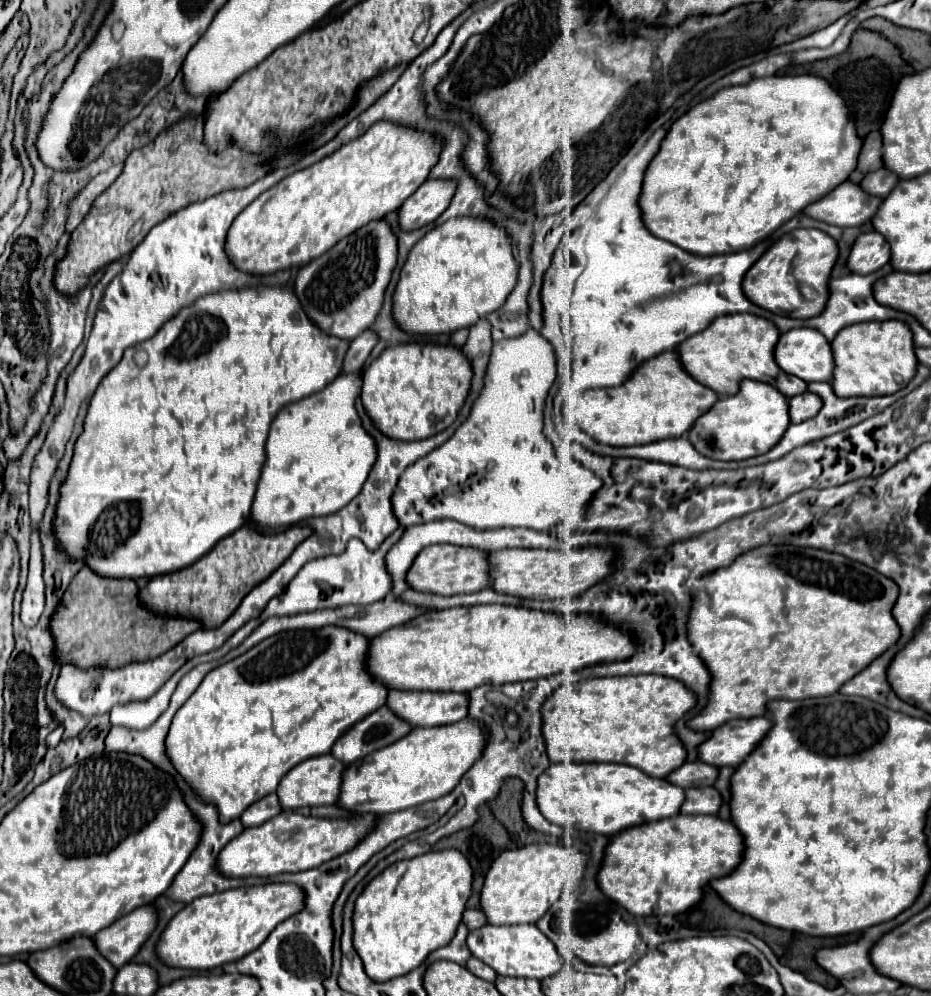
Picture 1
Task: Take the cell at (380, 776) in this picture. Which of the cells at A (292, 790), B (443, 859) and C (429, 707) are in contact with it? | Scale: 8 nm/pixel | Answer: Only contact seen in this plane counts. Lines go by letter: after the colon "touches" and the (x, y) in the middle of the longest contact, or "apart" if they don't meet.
A: touches (340, 785)
B: apart
C: touches (438, 725)

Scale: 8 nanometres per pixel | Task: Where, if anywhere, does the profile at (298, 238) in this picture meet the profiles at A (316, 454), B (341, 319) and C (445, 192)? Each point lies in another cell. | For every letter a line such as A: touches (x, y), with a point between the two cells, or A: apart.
A: apart
B: touches (340, 240)
C: touches (411, 193)

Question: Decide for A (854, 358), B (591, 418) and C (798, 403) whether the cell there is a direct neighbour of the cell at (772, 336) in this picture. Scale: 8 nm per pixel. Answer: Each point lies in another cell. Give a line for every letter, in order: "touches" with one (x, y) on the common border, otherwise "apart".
A: apart
B: touches (693, 376)
C: apart

